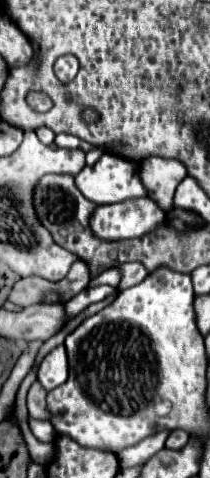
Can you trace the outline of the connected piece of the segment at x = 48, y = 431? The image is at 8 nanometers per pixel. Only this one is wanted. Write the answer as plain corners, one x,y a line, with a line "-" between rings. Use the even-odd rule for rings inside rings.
29,419
29,427
35,433
37,439
41,441
49,441
55,439
55,429
49,421
39,421
39,419

